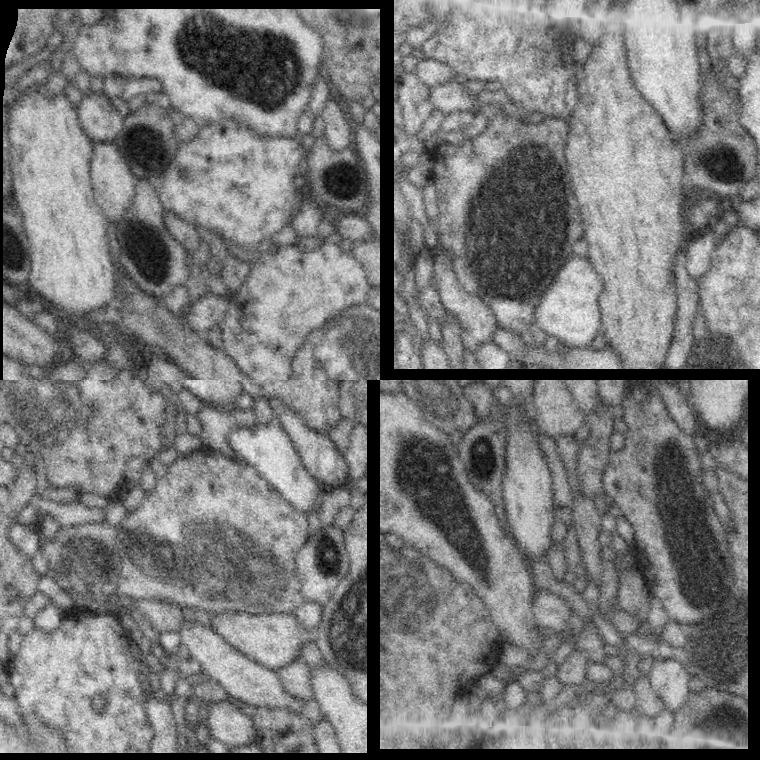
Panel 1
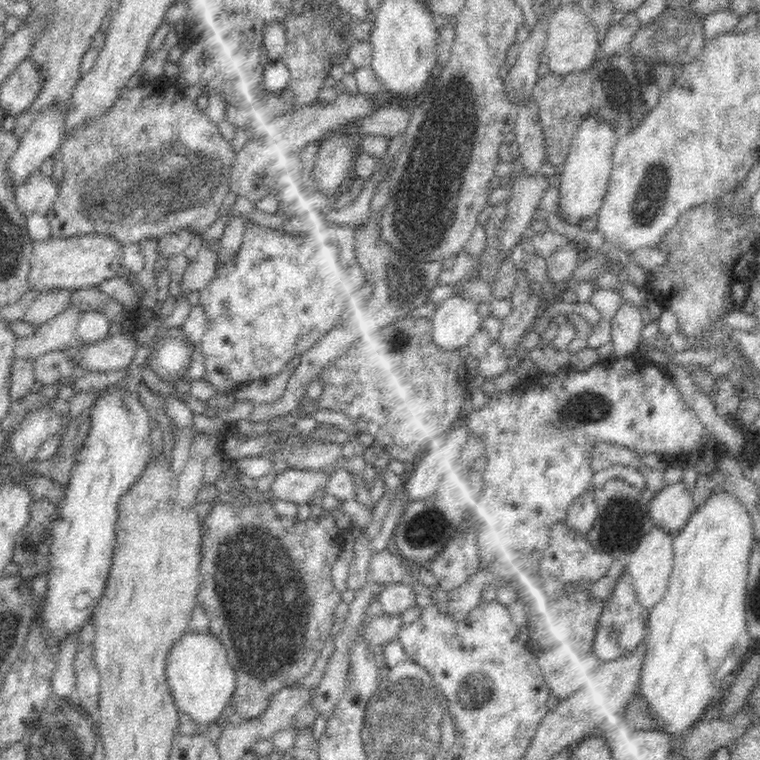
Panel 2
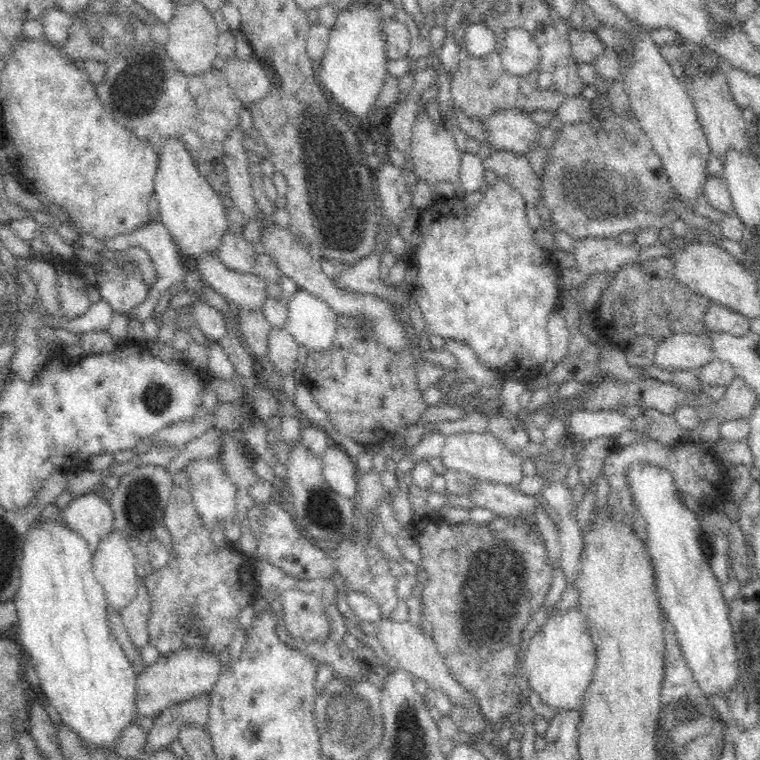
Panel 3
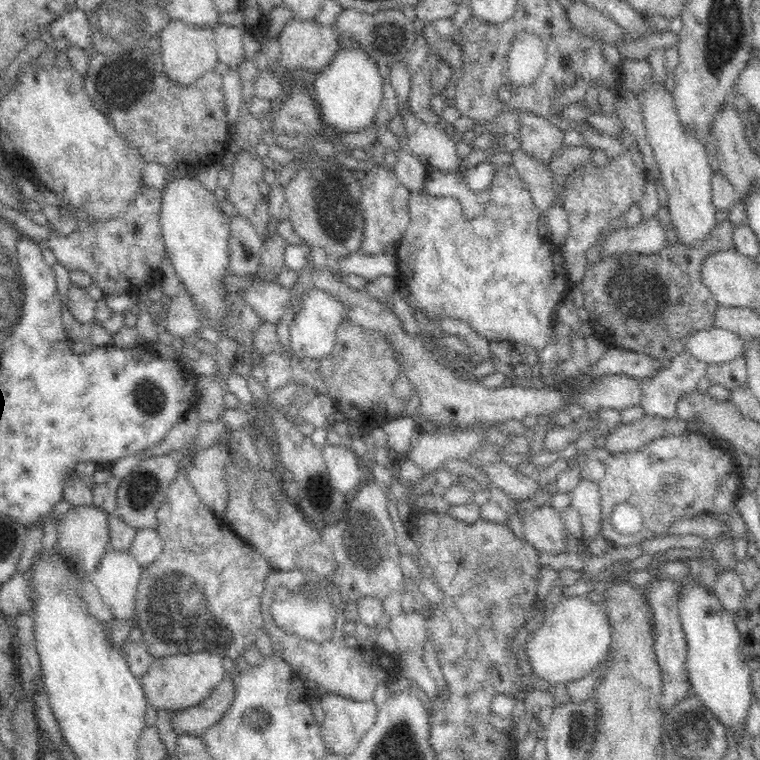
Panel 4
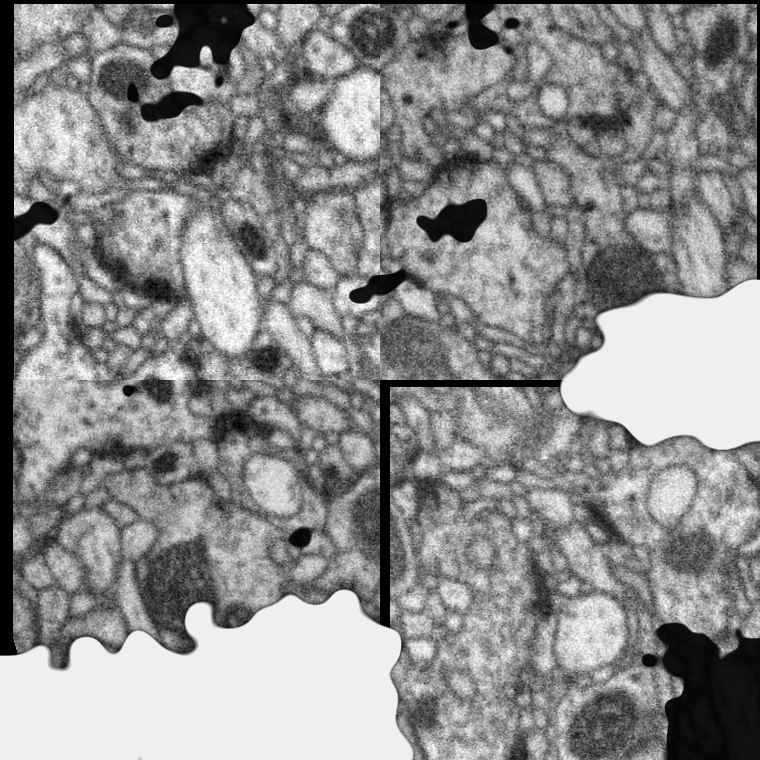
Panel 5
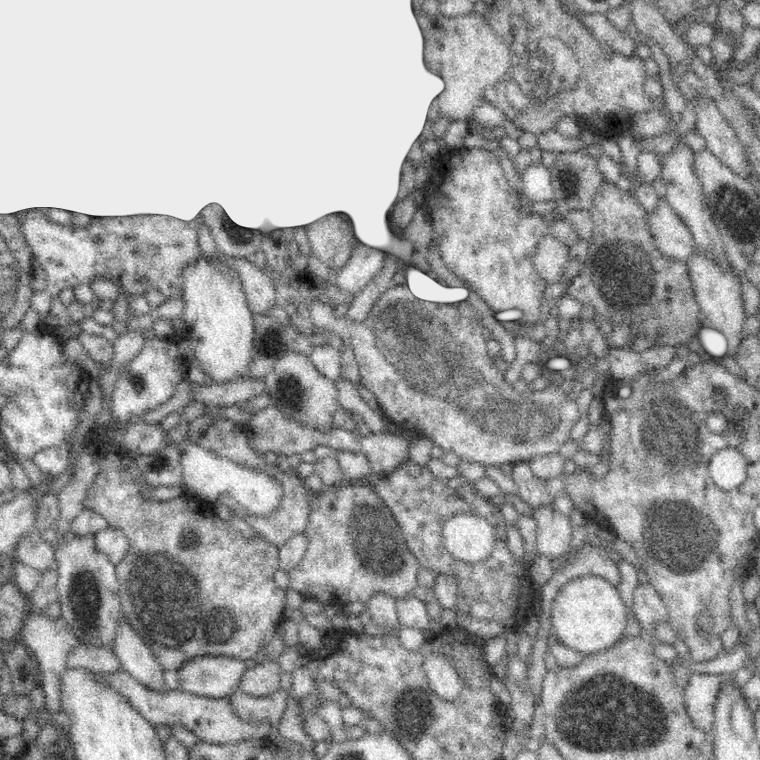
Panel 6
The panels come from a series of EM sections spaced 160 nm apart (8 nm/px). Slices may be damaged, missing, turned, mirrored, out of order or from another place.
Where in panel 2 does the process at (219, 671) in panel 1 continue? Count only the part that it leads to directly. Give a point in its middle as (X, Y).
(58, 333)

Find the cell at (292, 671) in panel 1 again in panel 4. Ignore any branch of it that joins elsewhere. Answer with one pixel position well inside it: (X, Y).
(746, 324)

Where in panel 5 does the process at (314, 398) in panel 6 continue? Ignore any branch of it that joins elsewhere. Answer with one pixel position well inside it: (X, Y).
(279, 322)

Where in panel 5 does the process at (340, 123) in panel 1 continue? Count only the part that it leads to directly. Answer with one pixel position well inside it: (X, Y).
(360, 452)

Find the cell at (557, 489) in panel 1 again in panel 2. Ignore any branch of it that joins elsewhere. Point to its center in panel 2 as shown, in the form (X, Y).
(616, 43)

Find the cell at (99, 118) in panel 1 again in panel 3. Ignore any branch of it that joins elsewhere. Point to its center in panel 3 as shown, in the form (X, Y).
(90, 515)

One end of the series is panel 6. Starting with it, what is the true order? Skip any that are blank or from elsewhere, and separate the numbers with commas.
6, 5, 4, 3, 2, 1

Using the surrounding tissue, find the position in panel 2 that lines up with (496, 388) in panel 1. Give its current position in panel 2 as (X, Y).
(629, 26)

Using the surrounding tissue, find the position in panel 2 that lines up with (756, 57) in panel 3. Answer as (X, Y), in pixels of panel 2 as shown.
(0, 51)

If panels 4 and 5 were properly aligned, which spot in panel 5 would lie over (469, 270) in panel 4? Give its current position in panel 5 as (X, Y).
(465, 274)

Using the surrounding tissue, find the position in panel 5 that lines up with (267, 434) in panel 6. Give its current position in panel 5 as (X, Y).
(280, 424)

